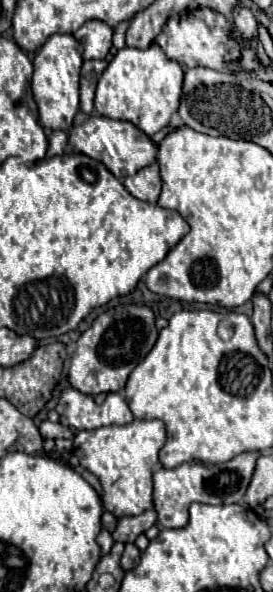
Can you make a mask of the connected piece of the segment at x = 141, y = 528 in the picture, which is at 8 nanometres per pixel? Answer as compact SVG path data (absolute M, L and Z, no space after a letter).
M153 508L151 510L145 510L139 516L119 518L119 524L117 524L115 532L113 532L113 538L115 538L115 542L123 542L123 544L135 542L135 538L139 534L145 534L155 524L157 524L157 514L155 514Z

